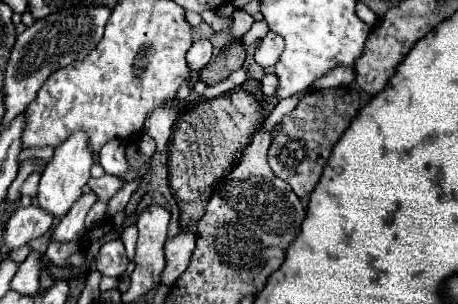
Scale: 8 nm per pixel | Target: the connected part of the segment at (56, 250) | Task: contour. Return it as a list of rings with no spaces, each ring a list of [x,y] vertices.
[[[51,240],[49,242],[49,250],[47,250],[47,256],[53,260],[55,266],[69,266],[67,258],[79,250],[79,244],[77,242],[69,242],[69,244],[57,244],[57,240]]]

